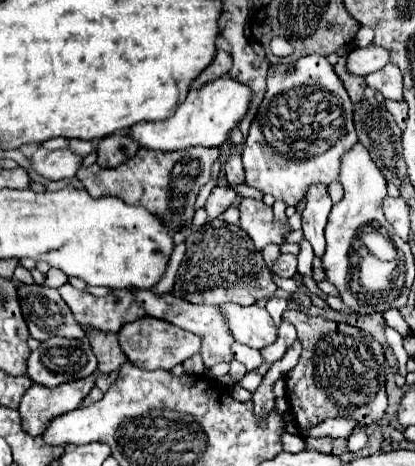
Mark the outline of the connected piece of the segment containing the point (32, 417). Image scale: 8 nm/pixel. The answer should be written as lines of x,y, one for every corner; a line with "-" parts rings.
85,377
83,381
69,381
67,385
59,385
53,389
45,389
43,385
33,385
27,389
19,403
21,427
29,435
39,435
45,425
67,411
79,407
81,399
91,391
95,385
95,377

